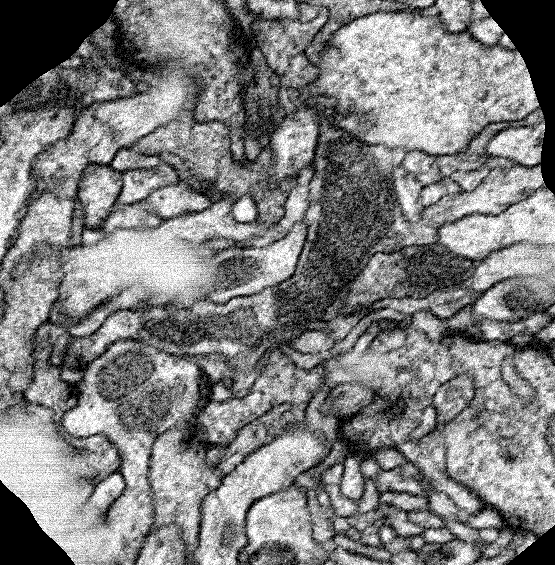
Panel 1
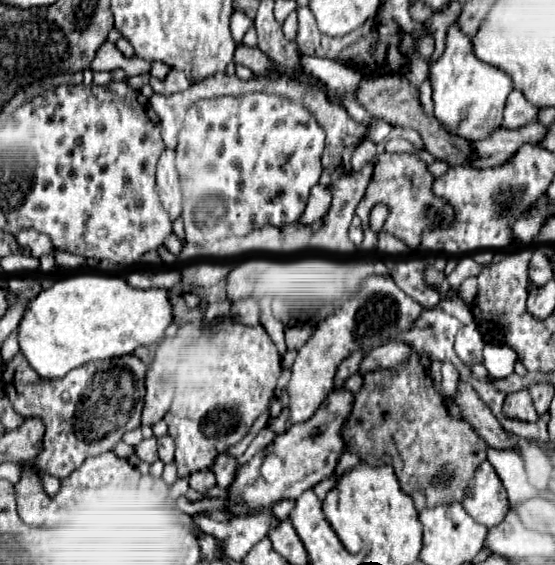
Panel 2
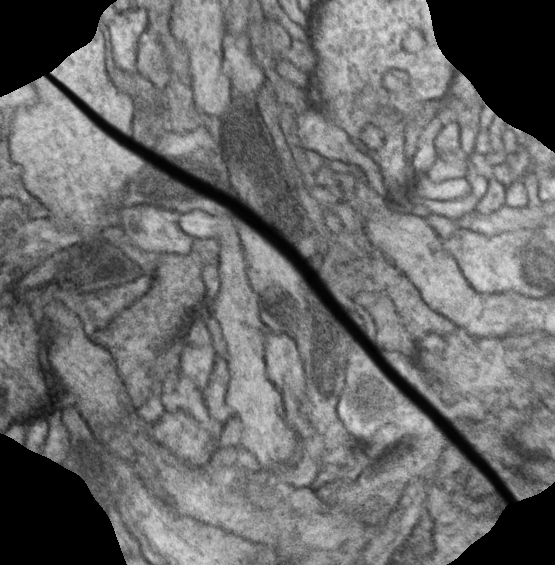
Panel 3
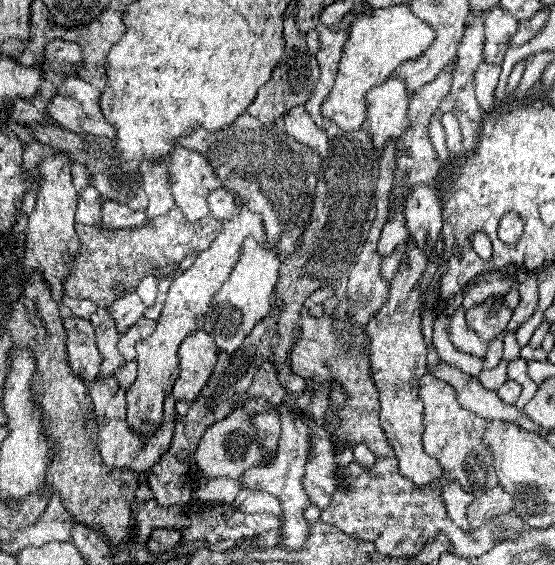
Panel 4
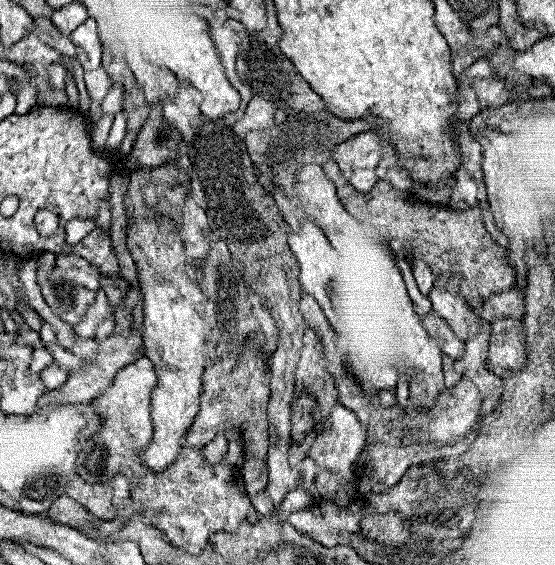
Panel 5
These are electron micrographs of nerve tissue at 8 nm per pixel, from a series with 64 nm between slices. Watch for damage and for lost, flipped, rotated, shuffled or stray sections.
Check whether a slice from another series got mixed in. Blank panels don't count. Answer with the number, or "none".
2

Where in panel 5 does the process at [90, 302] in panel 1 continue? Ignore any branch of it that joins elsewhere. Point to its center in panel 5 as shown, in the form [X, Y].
[313, 199]

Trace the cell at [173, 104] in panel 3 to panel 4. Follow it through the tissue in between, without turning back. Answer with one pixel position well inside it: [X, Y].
[332, 42]

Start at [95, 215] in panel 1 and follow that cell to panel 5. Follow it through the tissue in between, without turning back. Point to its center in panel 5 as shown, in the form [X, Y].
[507, 352]

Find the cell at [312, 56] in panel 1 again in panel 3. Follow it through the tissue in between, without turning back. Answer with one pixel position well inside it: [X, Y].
[7, 183]

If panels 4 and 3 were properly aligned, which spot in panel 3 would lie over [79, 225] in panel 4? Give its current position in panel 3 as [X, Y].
[94, 335]

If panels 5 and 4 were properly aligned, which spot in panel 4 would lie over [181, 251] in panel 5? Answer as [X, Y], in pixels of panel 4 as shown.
[385, 282]

